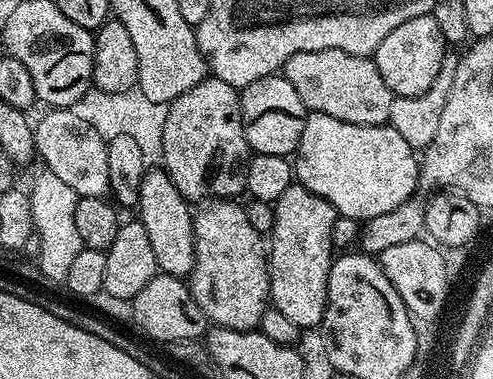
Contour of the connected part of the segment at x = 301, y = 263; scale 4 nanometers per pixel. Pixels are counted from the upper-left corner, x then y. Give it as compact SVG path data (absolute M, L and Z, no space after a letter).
M294 184L279 195L279 199L273 205L275 223L271 234L271 244L267 249L269 259L269 299L272 308L283 311L291 323L297 325L298 330L305 331L312 327L320 326L325 308L327 307L327 275L333 266L335 250L331 243L331 227L339 214L327 199L307 191L307 187Z

